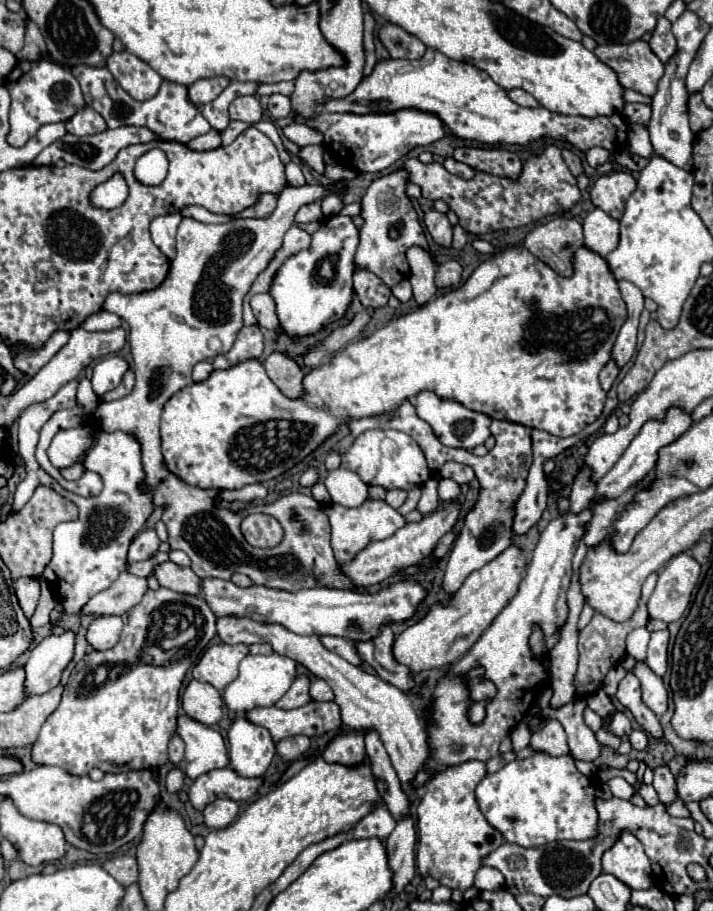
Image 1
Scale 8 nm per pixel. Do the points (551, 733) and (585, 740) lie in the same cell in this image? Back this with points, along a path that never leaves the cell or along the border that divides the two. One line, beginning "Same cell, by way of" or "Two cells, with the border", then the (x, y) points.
Two cells, with the border (545, 720), (554, 719), (561, 723), (567, 736), (570, 754)

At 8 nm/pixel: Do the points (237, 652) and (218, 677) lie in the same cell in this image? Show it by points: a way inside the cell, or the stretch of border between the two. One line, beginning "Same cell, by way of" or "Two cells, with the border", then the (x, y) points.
Same cell, by way of (232, 667)

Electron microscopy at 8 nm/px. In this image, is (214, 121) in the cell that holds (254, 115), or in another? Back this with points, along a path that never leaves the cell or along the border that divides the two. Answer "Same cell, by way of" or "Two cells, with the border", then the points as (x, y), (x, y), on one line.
Two cells, with the border (230, 120), (229, 107), (230, 104), (237, 97), (256, 96)

